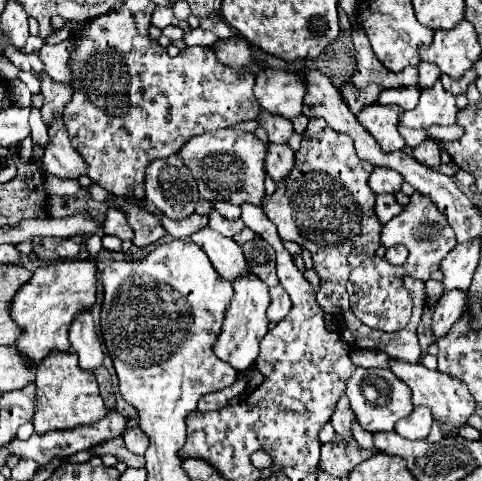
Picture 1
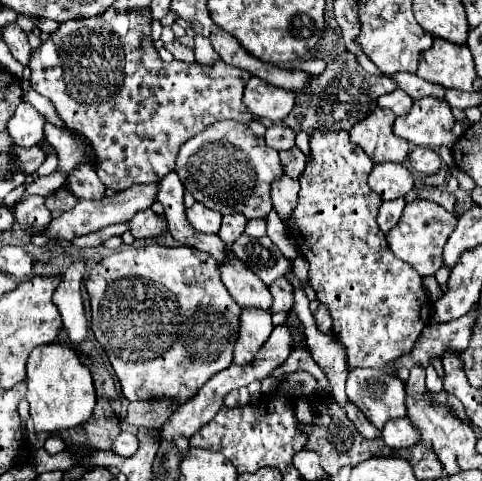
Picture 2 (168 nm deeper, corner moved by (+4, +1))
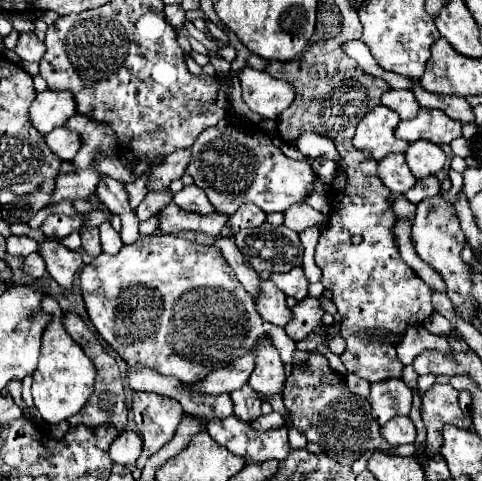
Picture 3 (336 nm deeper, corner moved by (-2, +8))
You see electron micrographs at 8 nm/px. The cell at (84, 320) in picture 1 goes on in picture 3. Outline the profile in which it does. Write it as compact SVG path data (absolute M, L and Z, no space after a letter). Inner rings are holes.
M46 238L42 242L36 242L36 252L44 258L48 274L62 286L70 288L74 276L82 268L82 256L76 250L68 250L54 238Z

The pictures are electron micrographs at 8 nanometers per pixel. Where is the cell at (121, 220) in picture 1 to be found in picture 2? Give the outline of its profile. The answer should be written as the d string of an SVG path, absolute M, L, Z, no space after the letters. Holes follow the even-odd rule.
M146 209L146 211L138 211L138 215L134 215L134 219L128 221L128 227L134 239L144 239L166 231L166 221L158 217L152 209Z

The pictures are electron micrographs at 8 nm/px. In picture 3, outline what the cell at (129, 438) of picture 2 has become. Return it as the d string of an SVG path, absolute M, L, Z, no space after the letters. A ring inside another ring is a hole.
M122 432L110 446L110 458L116 464L134 464L142 452L142 440L134 432Z

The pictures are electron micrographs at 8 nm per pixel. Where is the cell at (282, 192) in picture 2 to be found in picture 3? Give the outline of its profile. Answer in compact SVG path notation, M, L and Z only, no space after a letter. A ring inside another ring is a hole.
M294 204L290 206L286 212L284 212L286 220L284 220L284 226L292 228L294 232L304 232L306 228L312 228L316 226L318 230L326 228L328 226L328 216L324 216L322 212L306 206L306 204Z

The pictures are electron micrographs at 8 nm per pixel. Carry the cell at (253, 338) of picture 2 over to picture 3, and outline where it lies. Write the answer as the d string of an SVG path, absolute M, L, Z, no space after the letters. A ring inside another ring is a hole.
M268 340L258 342L254 350L256 350L256 368L248 384L262 396L282 394L286 384L286 370L282 368L282 358L278 350Z

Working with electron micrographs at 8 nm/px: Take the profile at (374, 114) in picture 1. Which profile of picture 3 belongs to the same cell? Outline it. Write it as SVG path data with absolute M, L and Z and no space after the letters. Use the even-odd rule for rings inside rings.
M378 106L376 110L368 112L364 120L360 120L352 144L358 150L370 152L374 160L382 160L392 152L406 152L408 142L398 140L394 136L394 128L398 126L400 116L386 106Z

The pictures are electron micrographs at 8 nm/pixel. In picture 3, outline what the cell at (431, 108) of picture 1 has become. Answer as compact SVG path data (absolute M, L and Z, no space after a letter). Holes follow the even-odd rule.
M420 108L414 120L400 122L396 128L396 138L406 142L428 140L442 146L442 144L450 144L460 136L462 136L462 124L448 118L444 112L432 108Z

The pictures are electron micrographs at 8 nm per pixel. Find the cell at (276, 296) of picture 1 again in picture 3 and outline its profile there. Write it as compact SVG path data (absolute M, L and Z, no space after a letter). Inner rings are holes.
M292 268L292 272L270 276L270 280L286 294L296 298L298 302L308 296L308 278L304 276L302 268Z

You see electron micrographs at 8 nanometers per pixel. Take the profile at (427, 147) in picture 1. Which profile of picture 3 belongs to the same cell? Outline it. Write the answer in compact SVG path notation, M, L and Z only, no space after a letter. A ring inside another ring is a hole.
M426 140L412 142L404 156L406 156L406 164L410 166L412 174L418 180L440 172L444 168L444 162L446 162L444 150L432 142L426 142Z

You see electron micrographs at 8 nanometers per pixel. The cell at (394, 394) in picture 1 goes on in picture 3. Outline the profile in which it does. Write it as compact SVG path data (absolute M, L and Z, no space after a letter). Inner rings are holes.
M390 378L372 384L368 400L374 420L382 426L394 416L408 416L412 406L412 390L402 380Z

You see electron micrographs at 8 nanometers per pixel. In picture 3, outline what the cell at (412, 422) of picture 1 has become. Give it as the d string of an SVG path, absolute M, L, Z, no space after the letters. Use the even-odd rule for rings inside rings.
M396 416L388 420L380 428L384 440L388 440L390 446L402 446L402 444L412 444L416 438L416 428L408 416Z

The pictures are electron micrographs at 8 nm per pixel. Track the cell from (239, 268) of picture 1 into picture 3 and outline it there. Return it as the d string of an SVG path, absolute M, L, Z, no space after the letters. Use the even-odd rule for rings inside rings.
M262 280L260 296L256 298L256 310L266 322L274 326L286 326L292 318L292 310L286 304L284 292L280 292L270 280Z

